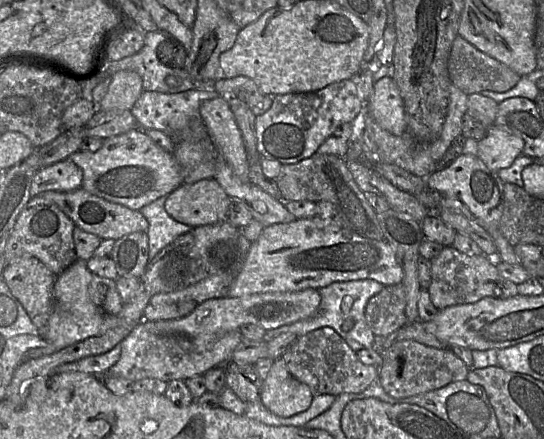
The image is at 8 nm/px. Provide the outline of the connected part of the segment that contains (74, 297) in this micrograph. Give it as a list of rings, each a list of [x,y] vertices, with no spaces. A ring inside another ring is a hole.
[[[77,260],[62,274],[56,277],[54,284],[54,303],[51,310],[47,339],[49,342],[44,347],[31,350],[27,354],[27,360],[51,355],[77,342],[90,337],[104,334],[110,329],[120,325],[117,316],[104,314],[100,307],[90,299],[88,287],[93,274],[87,268],[86,262]]]

